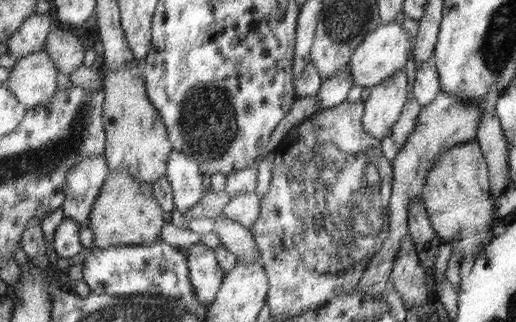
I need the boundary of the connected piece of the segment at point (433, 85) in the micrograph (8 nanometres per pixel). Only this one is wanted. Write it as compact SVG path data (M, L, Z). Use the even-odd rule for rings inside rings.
M433 59L423 62L416 68L412 97L418 100L420 106L428 106L442 93L440 76Z

